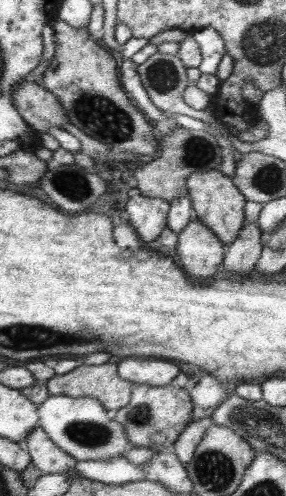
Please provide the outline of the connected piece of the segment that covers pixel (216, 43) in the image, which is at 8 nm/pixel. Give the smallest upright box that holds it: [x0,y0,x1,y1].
[191,26,225,75]

